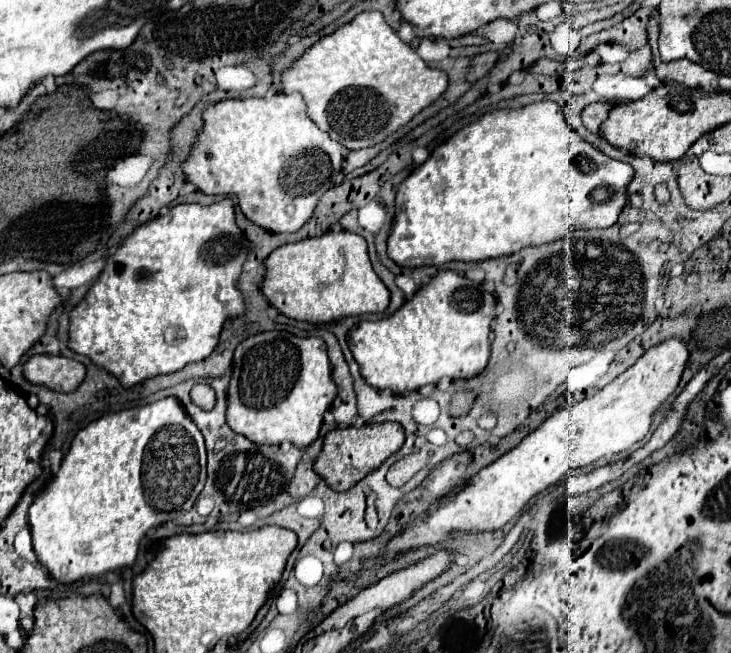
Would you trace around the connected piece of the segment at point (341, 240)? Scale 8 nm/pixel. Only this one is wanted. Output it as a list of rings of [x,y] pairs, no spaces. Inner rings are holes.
[[[347,230],[285,244],[269,254],[265,266],[263,294],[281,314],[295,320],[329,324],[347,316],[381,314],[389,306],[389,290],[369,262],[367,242]]]

